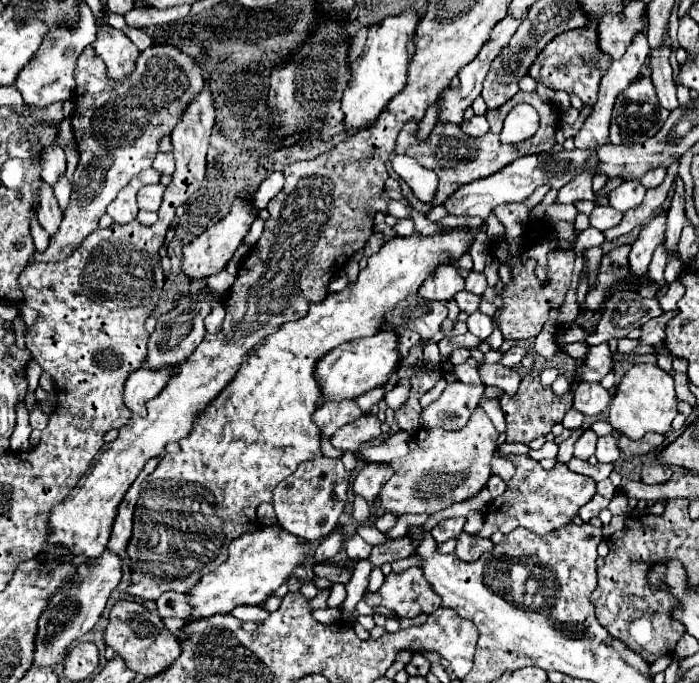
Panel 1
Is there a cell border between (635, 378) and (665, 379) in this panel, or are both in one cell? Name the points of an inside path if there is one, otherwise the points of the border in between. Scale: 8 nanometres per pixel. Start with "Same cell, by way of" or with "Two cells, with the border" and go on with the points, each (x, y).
Same cell, by way of (653, 385)

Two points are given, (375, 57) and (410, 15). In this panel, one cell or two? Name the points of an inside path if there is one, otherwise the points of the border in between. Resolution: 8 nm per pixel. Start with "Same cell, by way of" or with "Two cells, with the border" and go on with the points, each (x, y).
Same cell, by way of (386, 32)

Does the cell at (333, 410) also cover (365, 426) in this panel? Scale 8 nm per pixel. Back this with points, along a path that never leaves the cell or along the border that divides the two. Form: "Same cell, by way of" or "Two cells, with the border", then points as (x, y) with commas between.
Two cells, with the border (343, 451), (340, 451), (331, 444), (331, 438), (346, 423), (354, 422), (364, 415)

